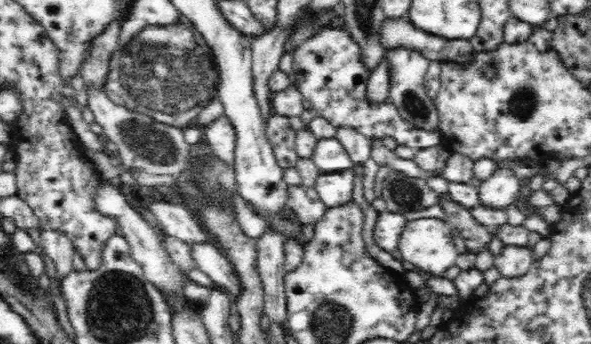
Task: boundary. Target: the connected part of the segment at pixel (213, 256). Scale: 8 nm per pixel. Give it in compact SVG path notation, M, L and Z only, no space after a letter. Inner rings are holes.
M213 243L191 244L191 257L200 272L207 274L214 284L227 288L228 295L234 298L240 288L235 269L223 252Z

